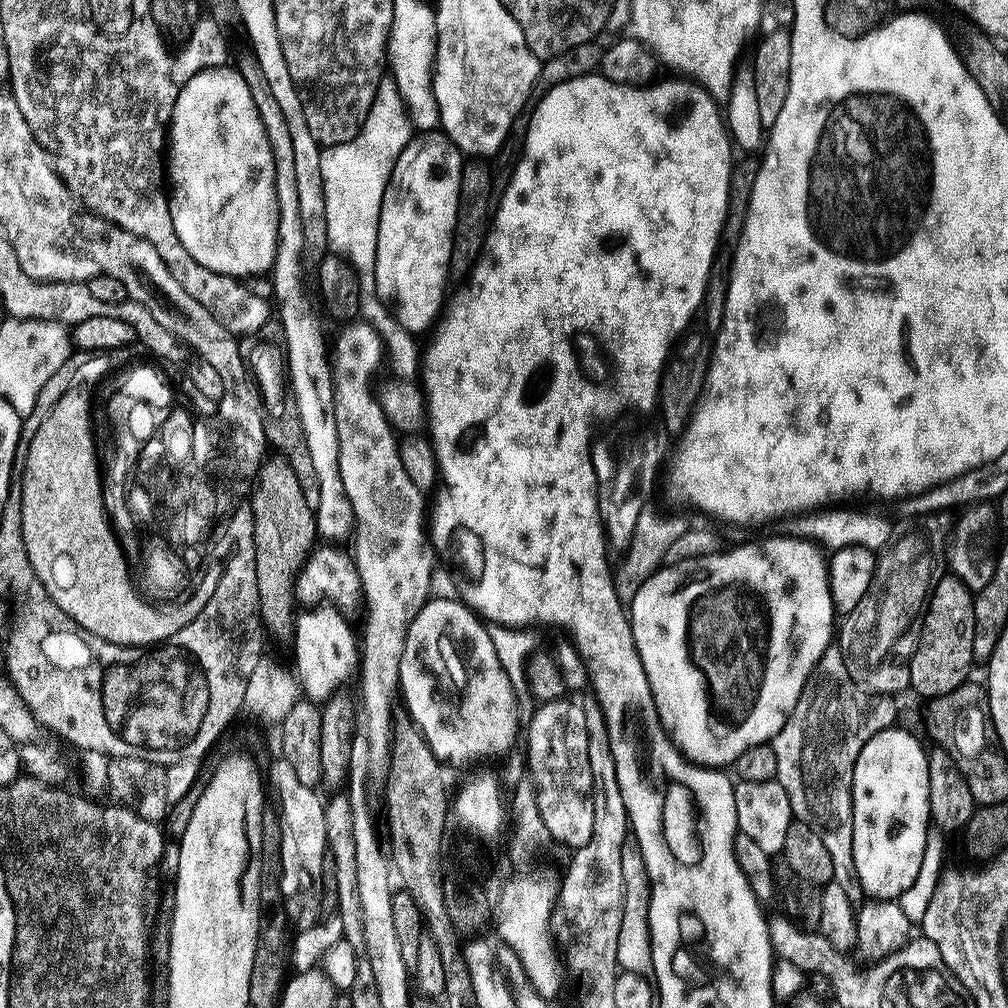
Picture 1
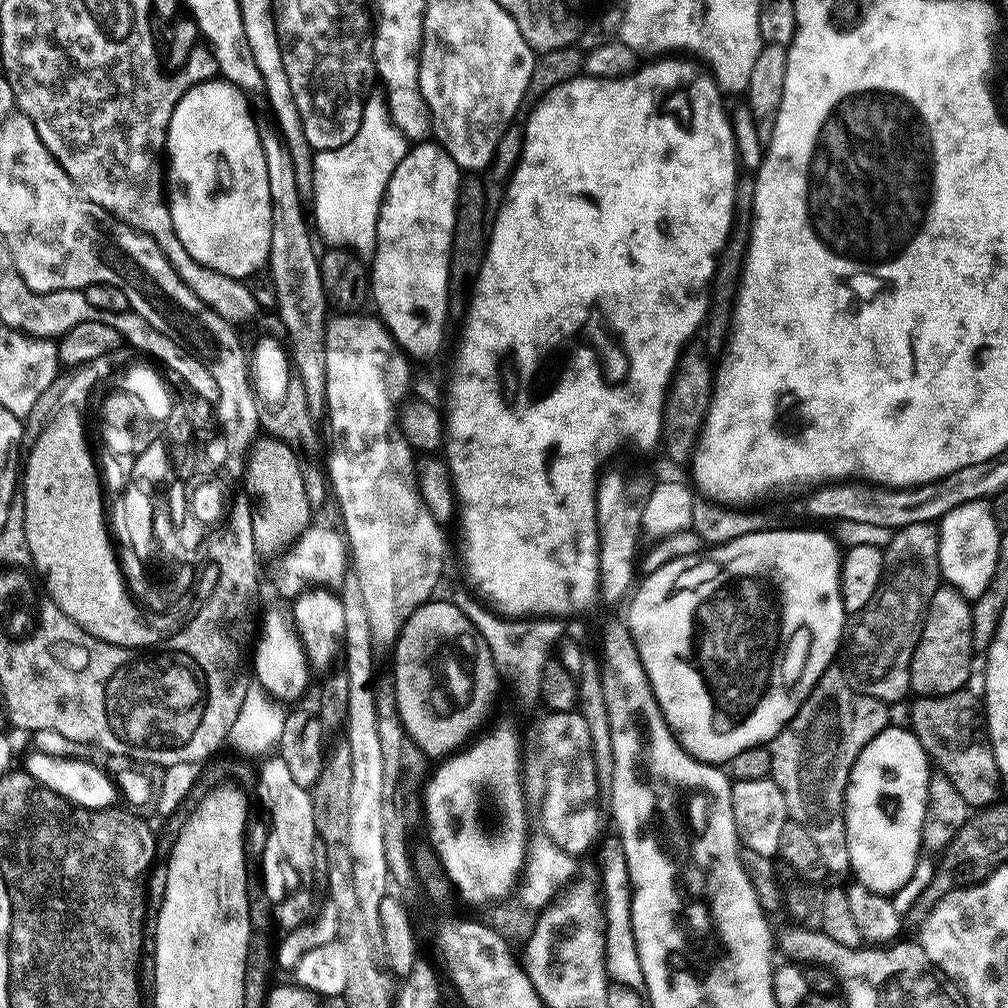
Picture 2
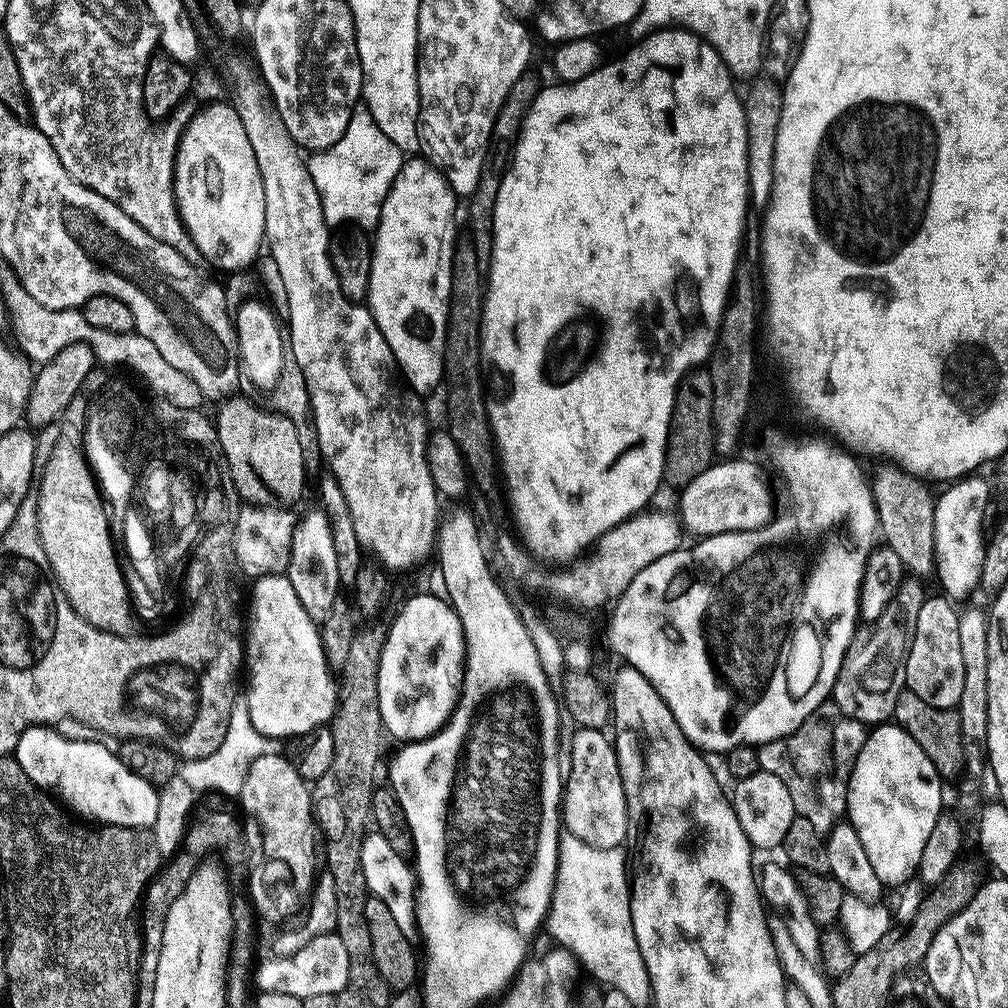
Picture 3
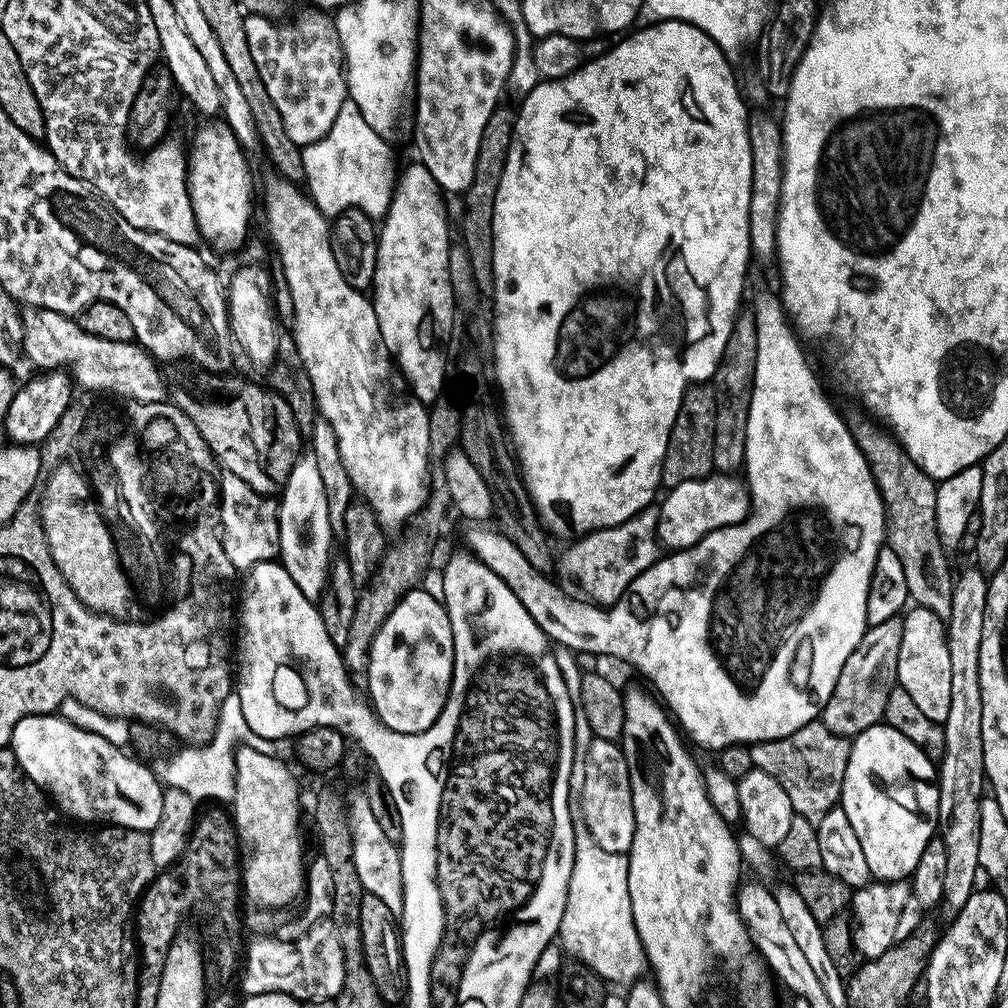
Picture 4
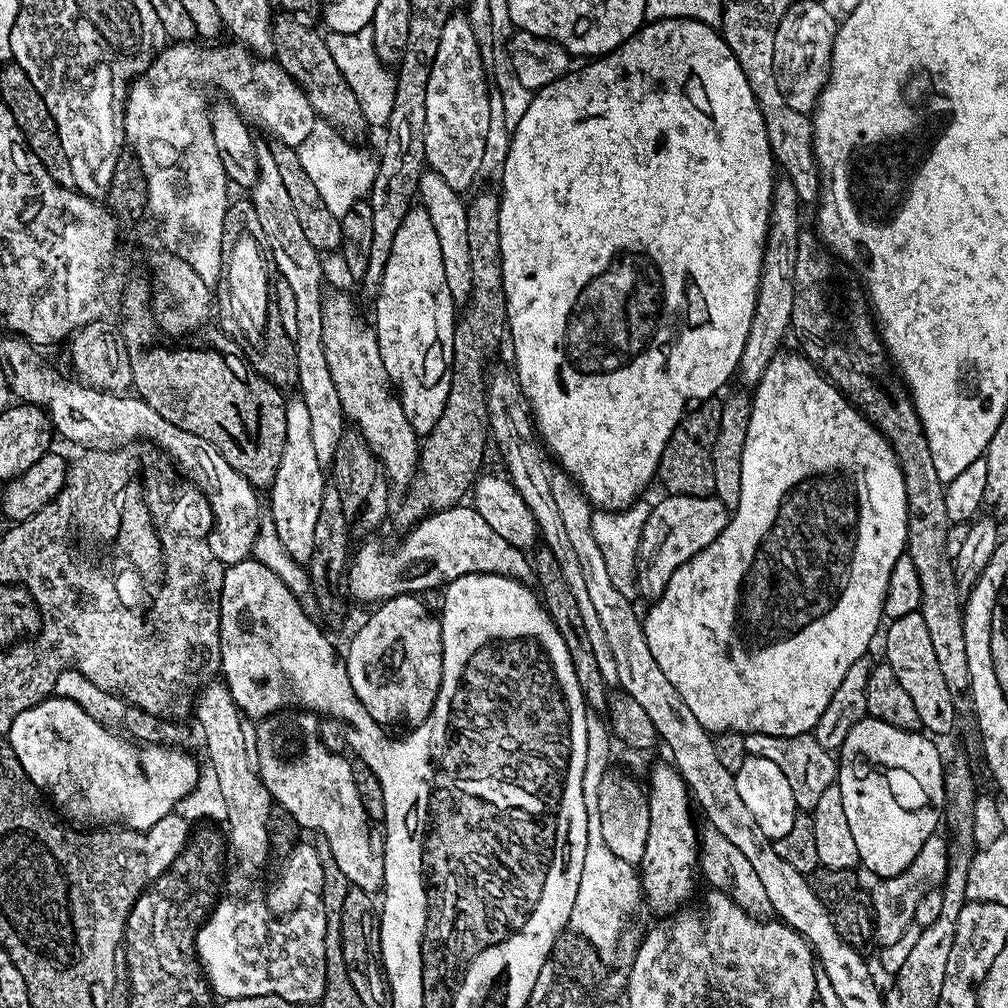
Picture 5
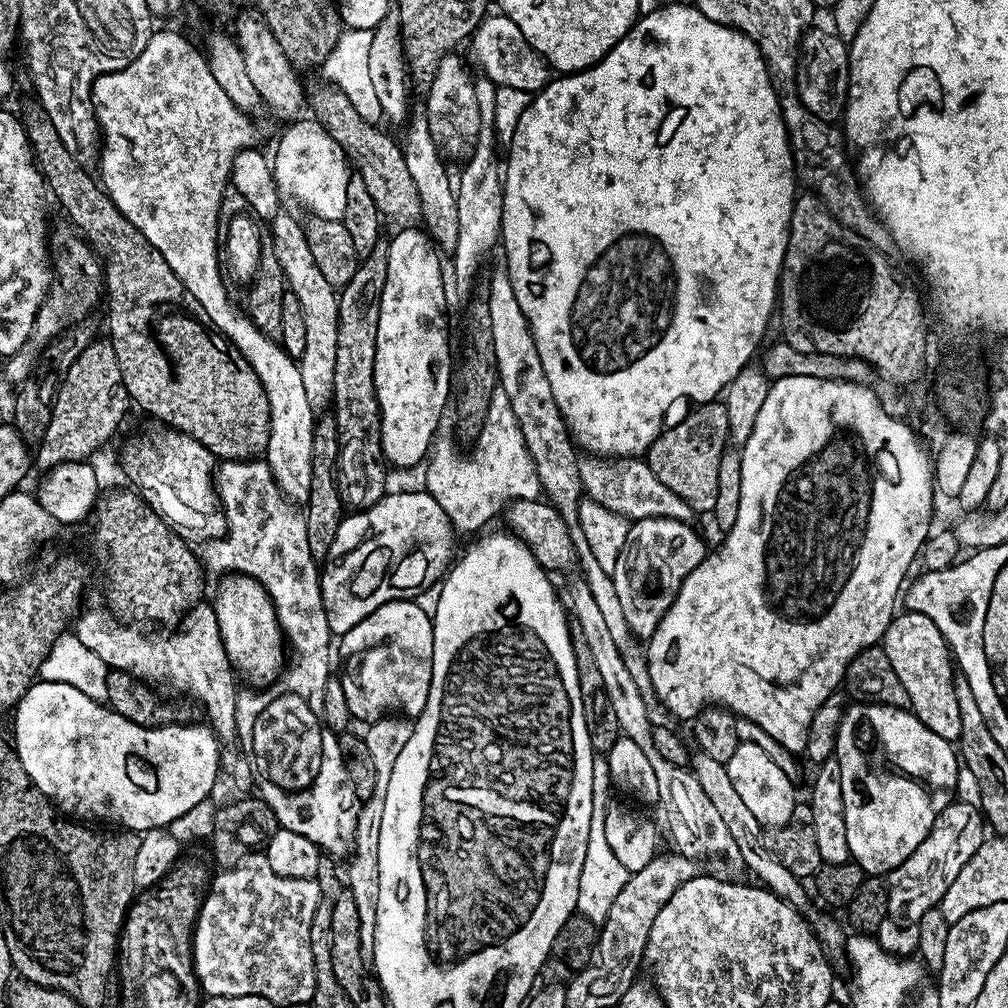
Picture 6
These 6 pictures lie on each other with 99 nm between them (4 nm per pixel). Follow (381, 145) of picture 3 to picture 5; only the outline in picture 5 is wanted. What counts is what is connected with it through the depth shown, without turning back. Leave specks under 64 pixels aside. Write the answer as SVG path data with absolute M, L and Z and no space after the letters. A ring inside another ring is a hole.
M317 126L306 137L298 149L303 169L314 182L318 194L322 194L322 202L326 202L330 214L341 217L359 200L365 199L372 190L376 177L377 161L368 152L355 148L351 139L345 138L336 128Z

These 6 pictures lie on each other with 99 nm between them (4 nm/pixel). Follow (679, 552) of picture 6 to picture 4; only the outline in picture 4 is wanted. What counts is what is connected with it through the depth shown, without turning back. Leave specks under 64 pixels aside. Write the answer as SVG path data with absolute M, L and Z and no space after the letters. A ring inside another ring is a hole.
M713 474L667 489L668 497L659 501L660 521L654 527L659 543L668 550L689 548L714 530L742 523L750 511L750 497L747 483L736 479L740 478L732 474Z

